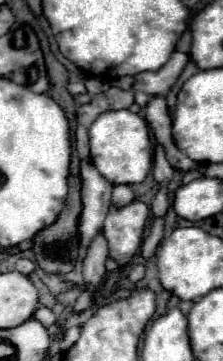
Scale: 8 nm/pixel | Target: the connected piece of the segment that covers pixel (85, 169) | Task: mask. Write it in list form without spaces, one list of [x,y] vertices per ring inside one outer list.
[[[82,160],[80,164],[82,178],[82,218],[78,220],[78,238],[80,246],[88,246],[102,230],[104,218],[110,210],[112,184],[98,174],[90,160]]]

